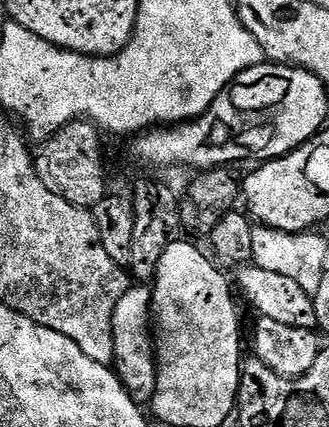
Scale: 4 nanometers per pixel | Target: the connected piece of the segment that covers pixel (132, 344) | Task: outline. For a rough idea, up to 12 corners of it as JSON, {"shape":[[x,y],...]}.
{"shape":[[133,285],[113,318],[115,370],[129,396],[157,388],[152,290]]}

